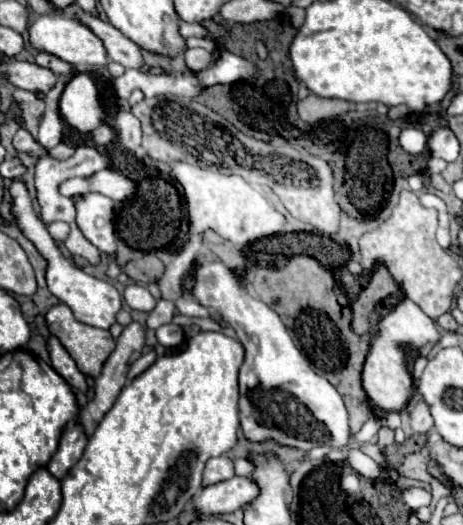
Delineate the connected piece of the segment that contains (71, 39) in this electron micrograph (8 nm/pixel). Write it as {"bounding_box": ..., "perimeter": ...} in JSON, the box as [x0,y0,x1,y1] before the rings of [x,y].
{"bounding_box":[29,16,107,68],"perimeter":[[[37,16],[31,24],[29,24],[29,42],[33,48],[41,50],[41,52],[49,52],[77,68],[81,66],[105,66],[107,64],[107,52],[103,48],[103,42],[83,24],[79,24],[75,18],[67,18],[67,16]]]}

